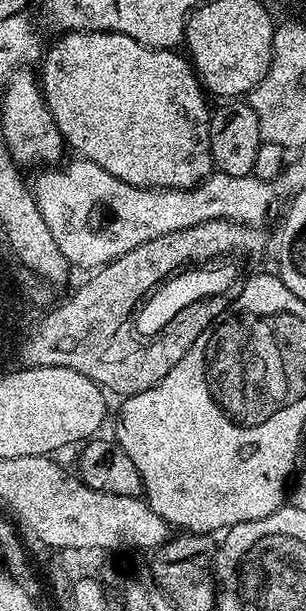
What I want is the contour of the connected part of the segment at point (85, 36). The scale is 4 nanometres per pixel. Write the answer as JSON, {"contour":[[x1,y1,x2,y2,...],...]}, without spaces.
{"contour":[[64,32,52,45,47,45,46,51,43,53,42,59,38,64,38,79,40,81,40,88,44,92,44,101,46,106,50,110,50,114,54,118,54,122,58,126,60,133,64,138,65,145,69,149,77,148,79,155,83,159,94,162,98,166,102,166,102,170,106,170,110,174,114,174,114,178,118,178,122,182,130,182,134,186,139,188,192,188,196,184,202,183,207,176,211,176,214,171,214,165,212,163,212,151,210,150,210,134,208,133,208,121,210,119,210,107,204,101,204,96,206,97,205,89,202,87,200,82,200,77,196,75,196,69,192,67,191,63,183,55,179,56,179,51,169,50,167,48,151,48,146,46,142,42,138,42,134,38,130,38,126,34,118,34,117,32]]}

